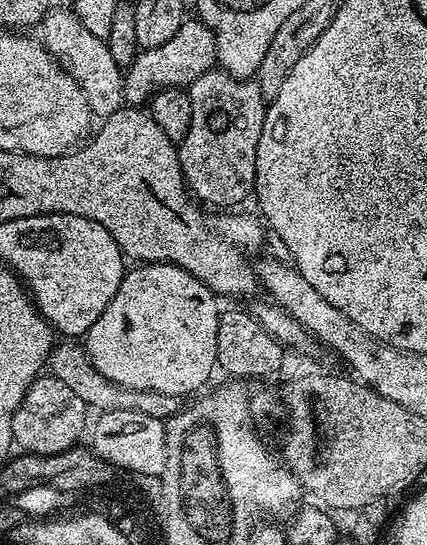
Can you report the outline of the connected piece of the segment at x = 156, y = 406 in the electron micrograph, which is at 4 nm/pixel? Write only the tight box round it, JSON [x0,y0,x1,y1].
[46,339,181,417]

